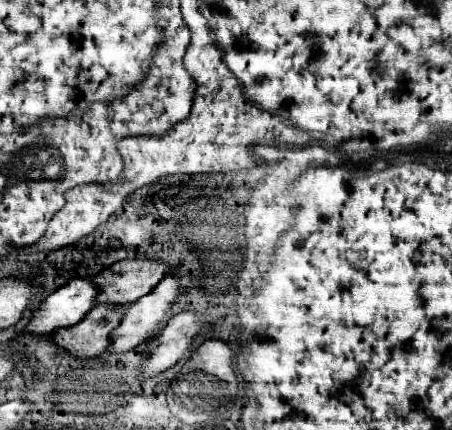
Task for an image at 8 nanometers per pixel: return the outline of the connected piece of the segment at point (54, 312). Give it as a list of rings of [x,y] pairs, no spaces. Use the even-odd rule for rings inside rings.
[[[74,278],[60,286],[56,292],[34,310],[24,332],[42,336],[52,334],[56,328],[78,324],[96,304],[98,288],[84,278]]]

